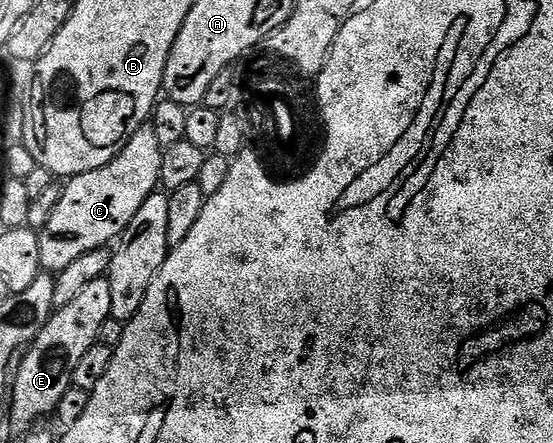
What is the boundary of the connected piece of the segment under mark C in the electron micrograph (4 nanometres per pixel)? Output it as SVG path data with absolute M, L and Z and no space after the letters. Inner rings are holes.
M146 123L141 129L134 131L131 139L122 147L122 151L118 151L118 155L114 155L114 159L110 159L110 163L71 178L64 185L62 199L58 199L54 215L50 215L50 223L46 223L46 227L39 230L41 270L53 275L61 273L66 267L70 267L70 263L74 263L74 259L86 255L86 251L111 246L120 234L126 231L130 219L138 215L138 207L142 207L142 203L146 203L146 199L150 199L150 195L157 192L164 150L164 146L158 143L154 135L154 127Z

